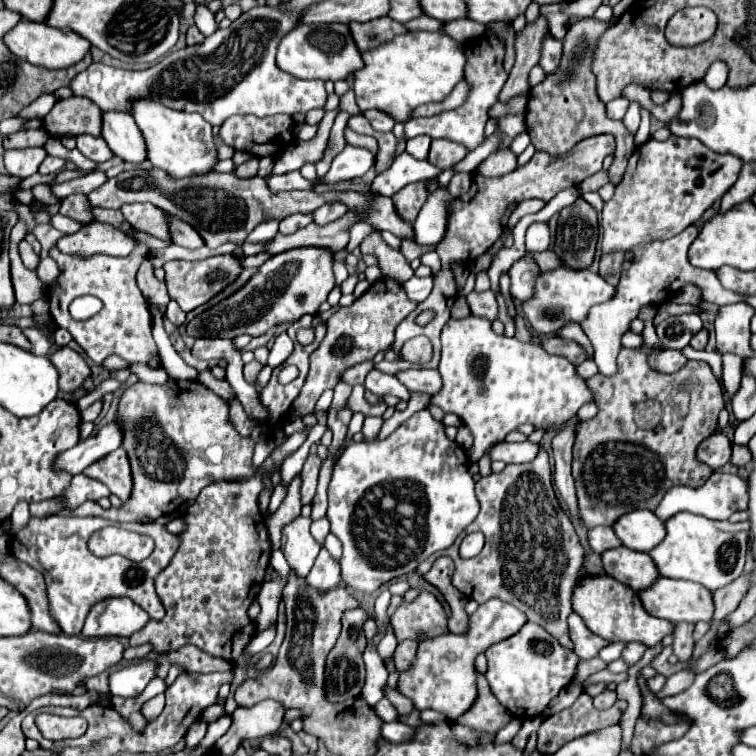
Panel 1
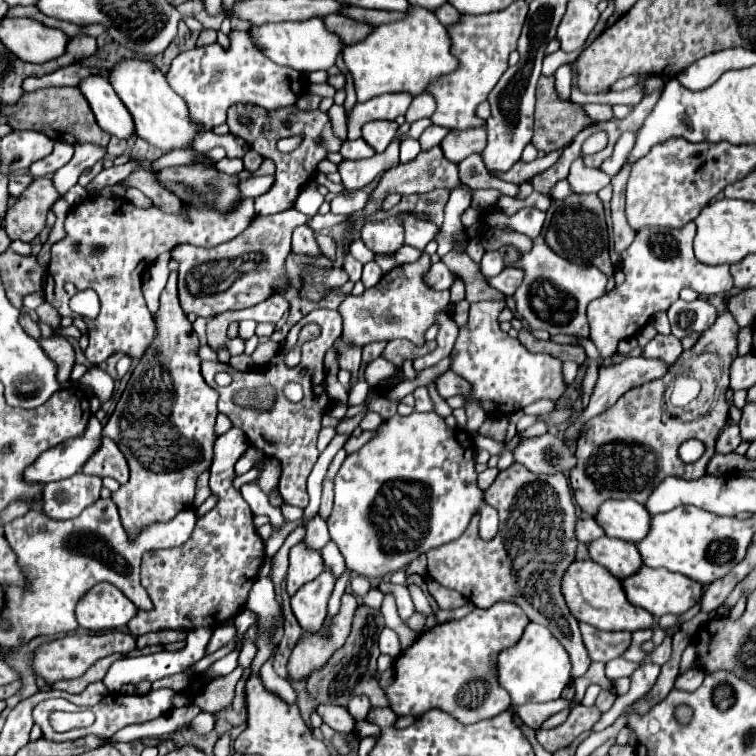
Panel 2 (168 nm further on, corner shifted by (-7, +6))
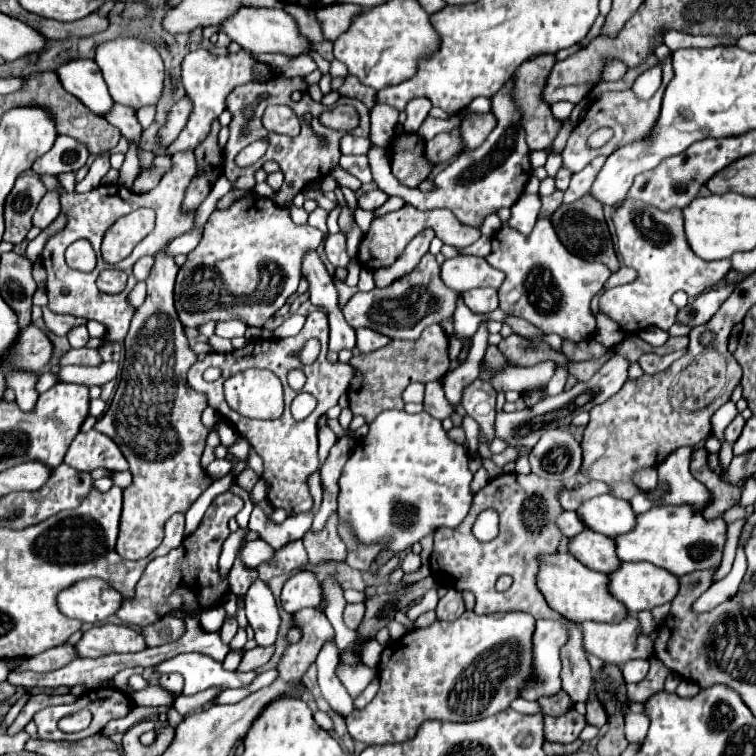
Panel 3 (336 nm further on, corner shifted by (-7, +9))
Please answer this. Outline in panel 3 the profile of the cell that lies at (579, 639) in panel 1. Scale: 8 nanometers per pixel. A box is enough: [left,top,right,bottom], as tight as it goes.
[581,615,653,665]

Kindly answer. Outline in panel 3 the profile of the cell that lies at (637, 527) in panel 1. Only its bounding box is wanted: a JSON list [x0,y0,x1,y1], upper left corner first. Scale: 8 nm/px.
[577,495,637,537]

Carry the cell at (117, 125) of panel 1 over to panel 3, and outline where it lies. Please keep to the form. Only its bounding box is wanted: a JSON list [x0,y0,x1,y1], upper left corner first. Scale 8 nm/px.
[57,59,113,117]

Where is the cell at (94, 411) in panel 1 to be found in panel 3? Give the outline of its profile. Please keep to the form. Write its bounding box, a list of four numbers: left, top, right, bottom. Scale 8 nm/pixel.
[61,347,103,367]

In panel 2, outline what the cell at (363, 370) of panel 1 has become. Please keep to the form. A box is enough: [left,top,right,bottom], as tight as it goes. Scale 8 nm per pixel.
[363,342,387,364]

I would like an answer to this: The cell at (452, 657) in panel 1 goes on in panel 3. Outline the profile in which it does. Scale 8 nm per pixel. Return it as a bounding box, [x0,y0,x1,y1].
[345,611,535,745]

